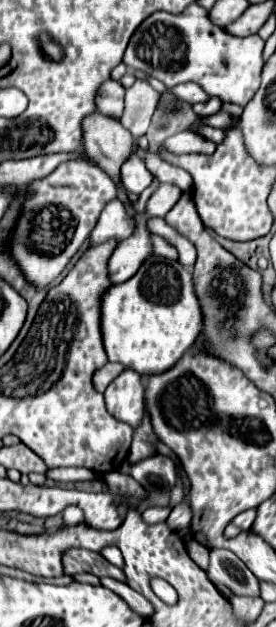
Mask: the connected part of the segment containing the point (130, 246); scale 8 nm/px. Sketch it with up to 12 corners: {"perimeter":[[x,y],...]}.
{"perimeter":[[138,215],[134,235],[106,263],[110,283],[122,283],[152,253],[150,231]]}

